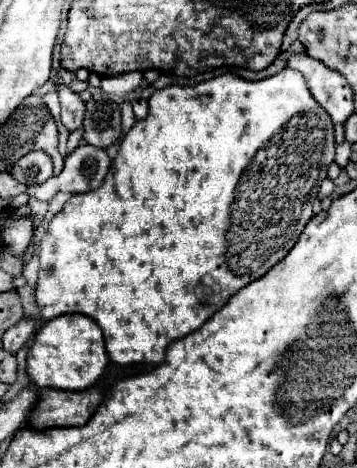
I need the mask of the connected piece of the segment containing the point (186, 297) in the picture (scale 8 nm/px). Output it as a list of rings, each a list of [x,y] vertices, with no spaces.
[[[284,68],[282,72],[250,82],[232,72],[200,82],[196,86],[178,86],[156,90],[148,100],[148,116],[136,120],[130,132],[120,142],[118,156],[112,160],[112,168],[106,174],[100,188],[72,196],[64,208],[52,218],[48,232],[40,240],[40,272],[36,284],[36,304],[44,322],[62,314],[84,314],[98,322],[106,338],[106,350],[116,364],[158,364],[164,358],[164,350],[172,340],[178,340],[198,330],[224,302],[246,284],[264,276],[274,264],[278,264],[298,242],[306,222],[312,218],[312,202],[318,194],[322,180],[326,178],[328,164],[334,160],[334,122],[328,112],[312,98],[300,72]]]

